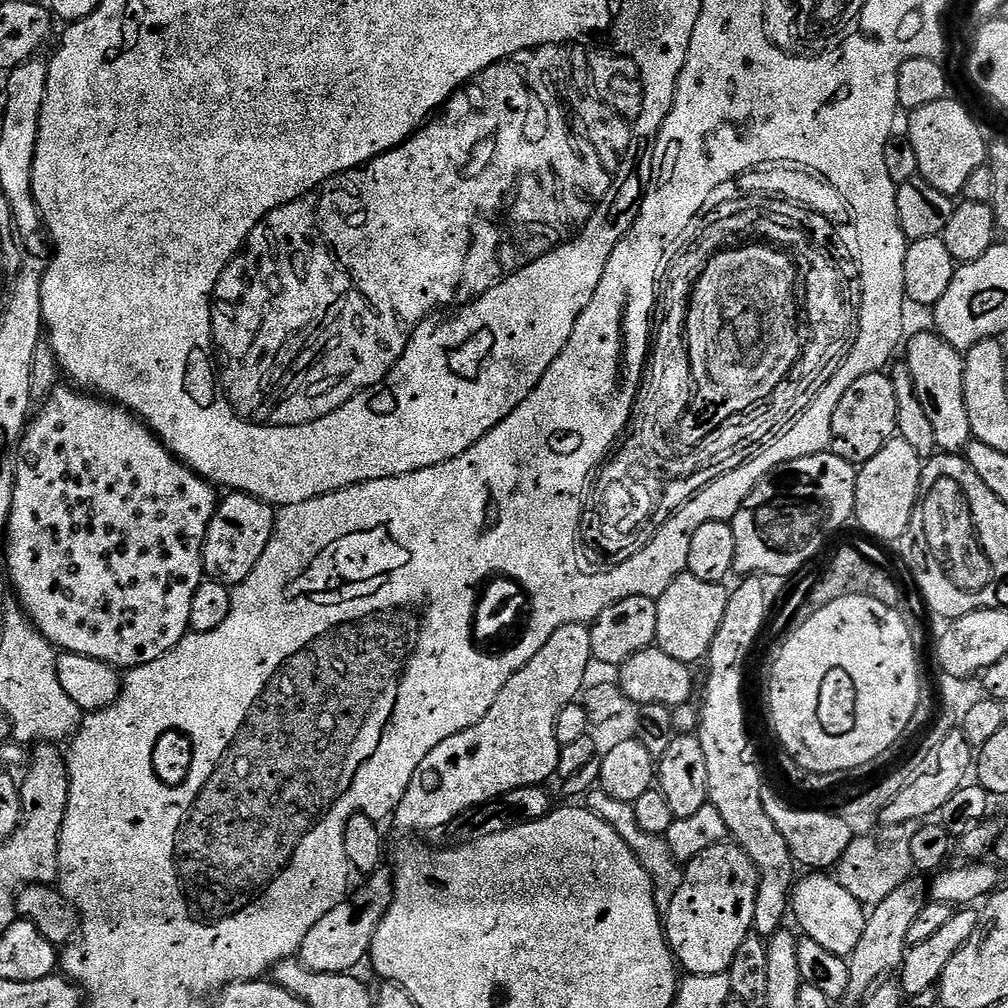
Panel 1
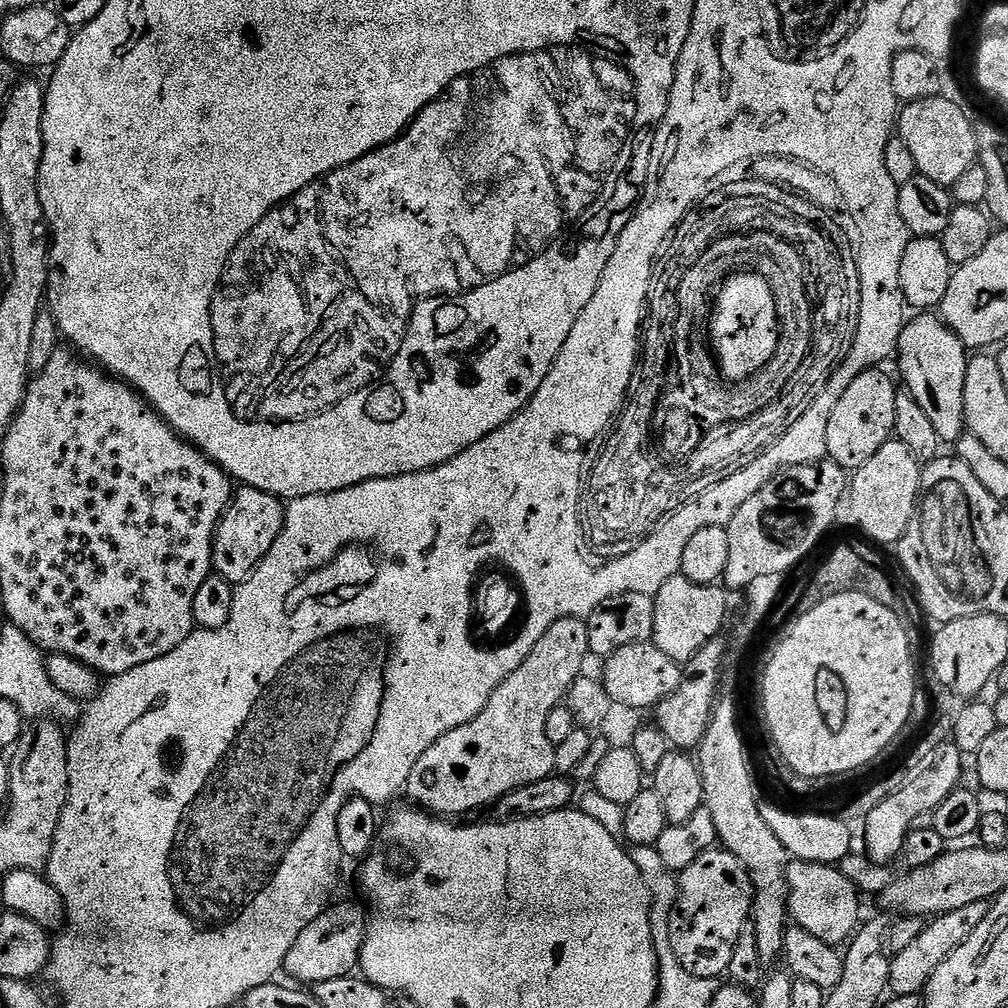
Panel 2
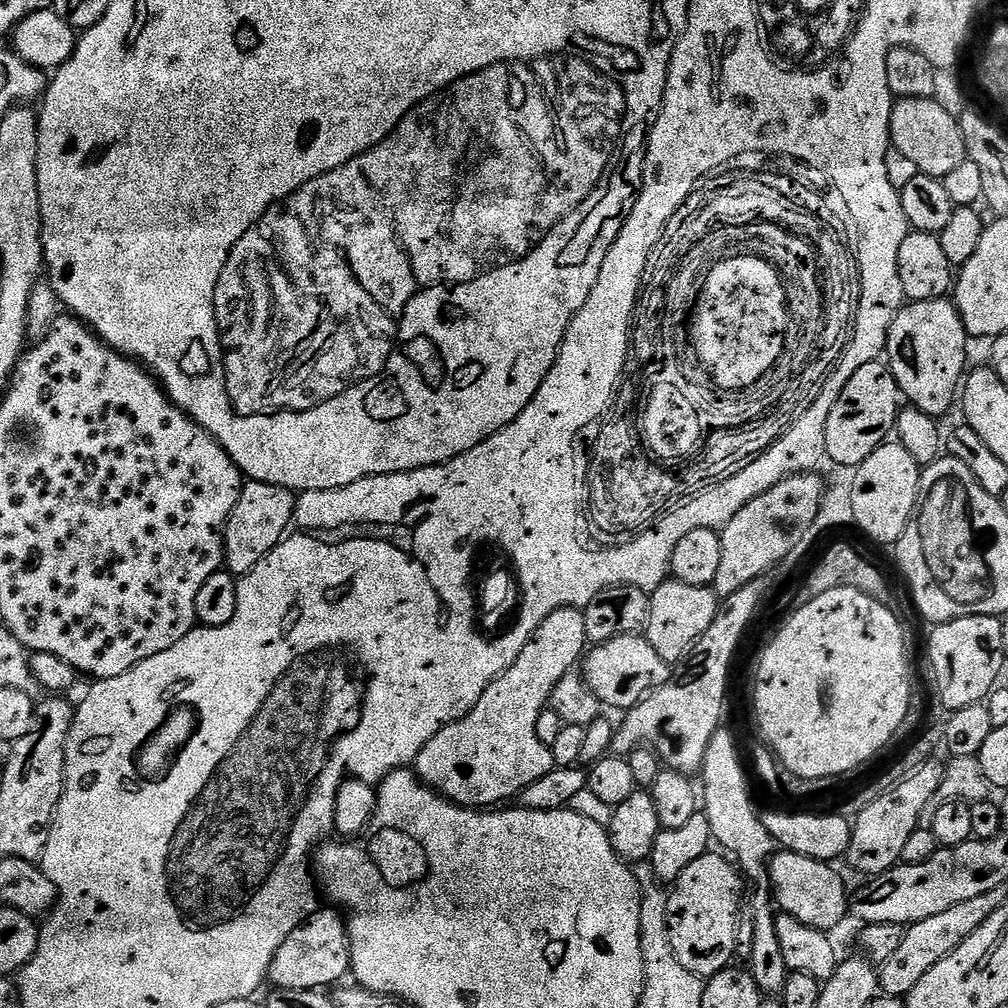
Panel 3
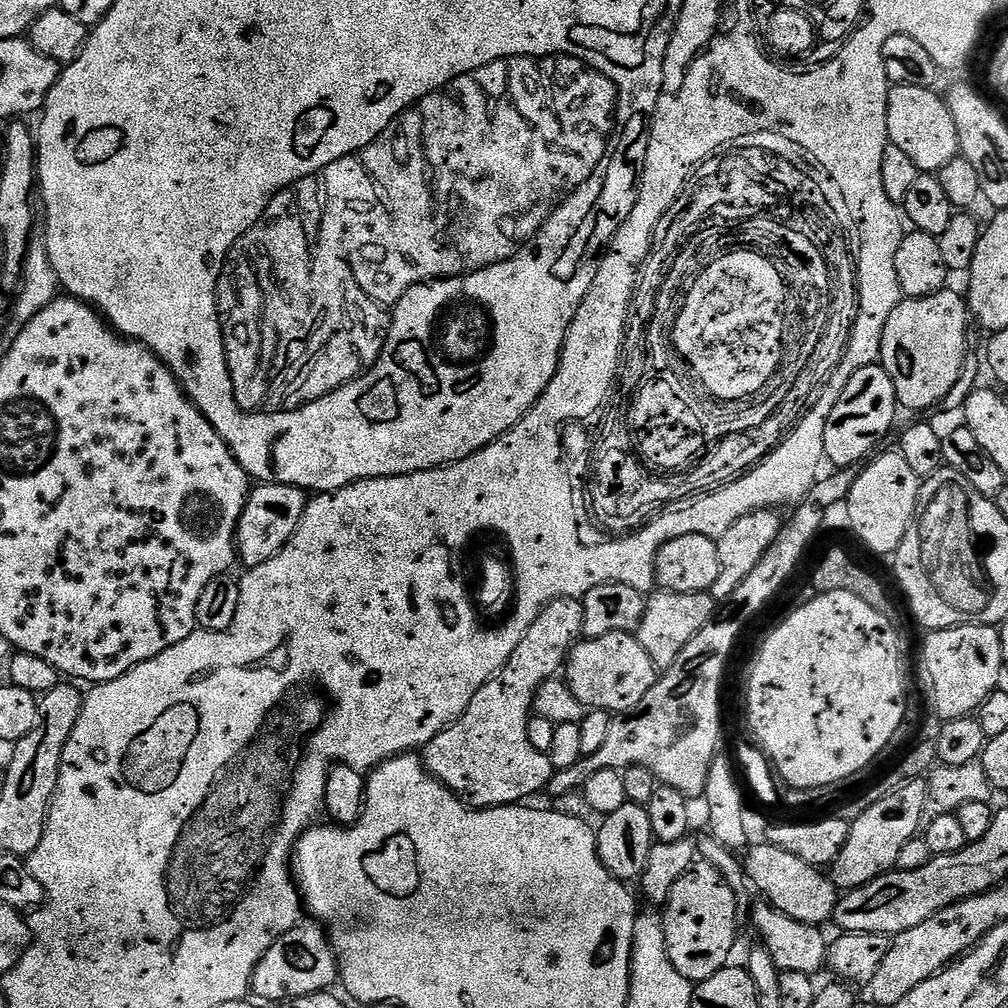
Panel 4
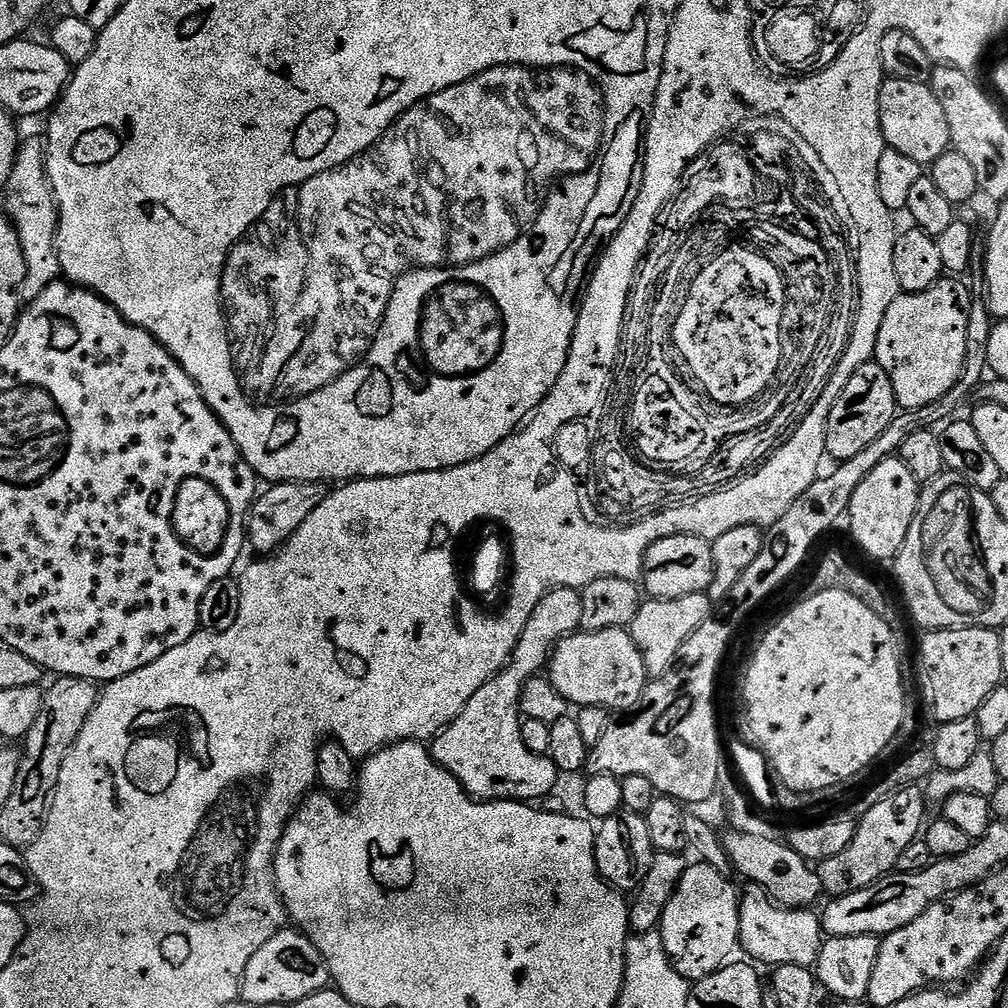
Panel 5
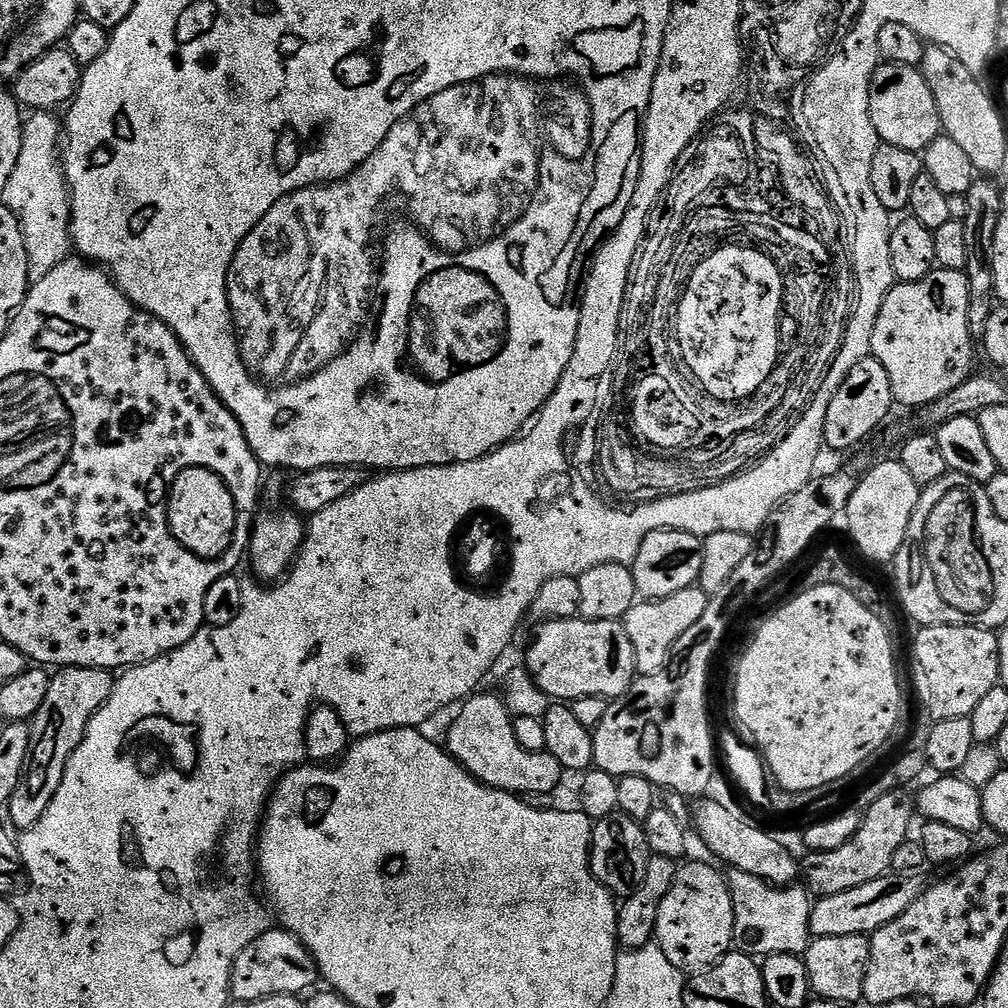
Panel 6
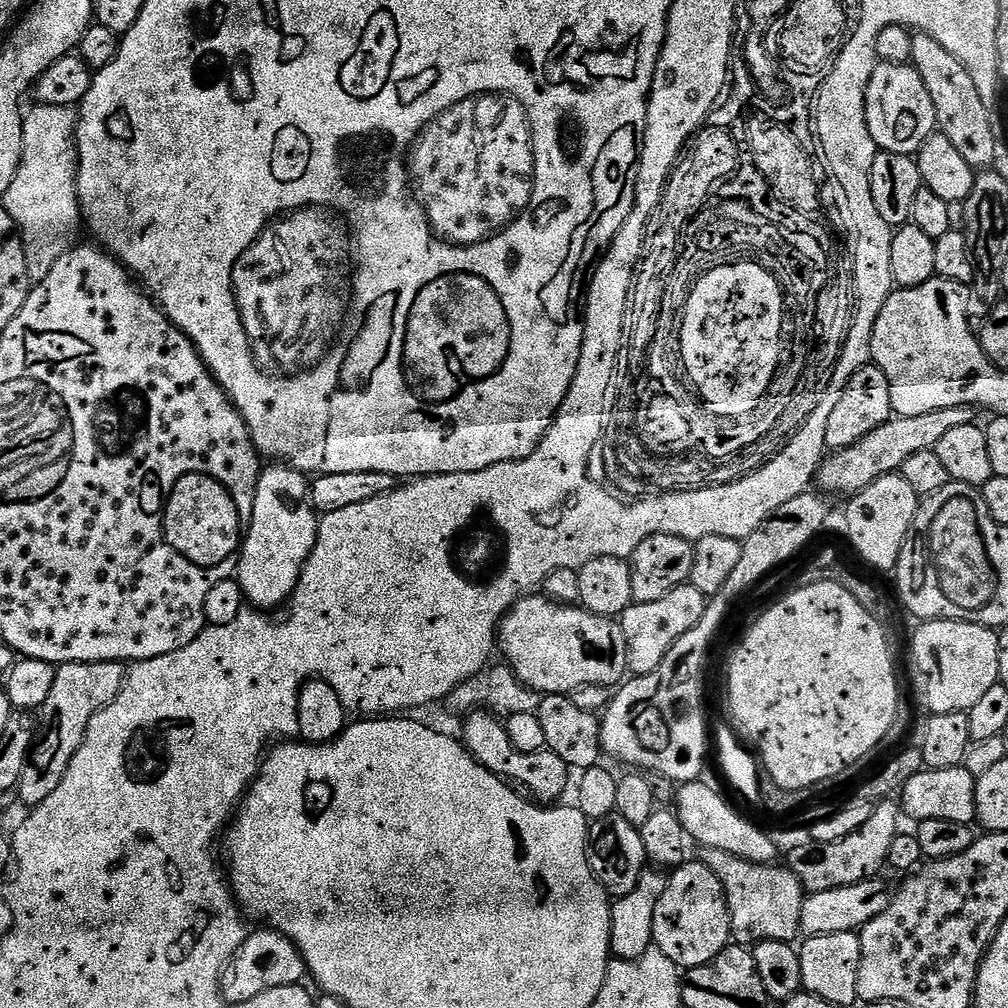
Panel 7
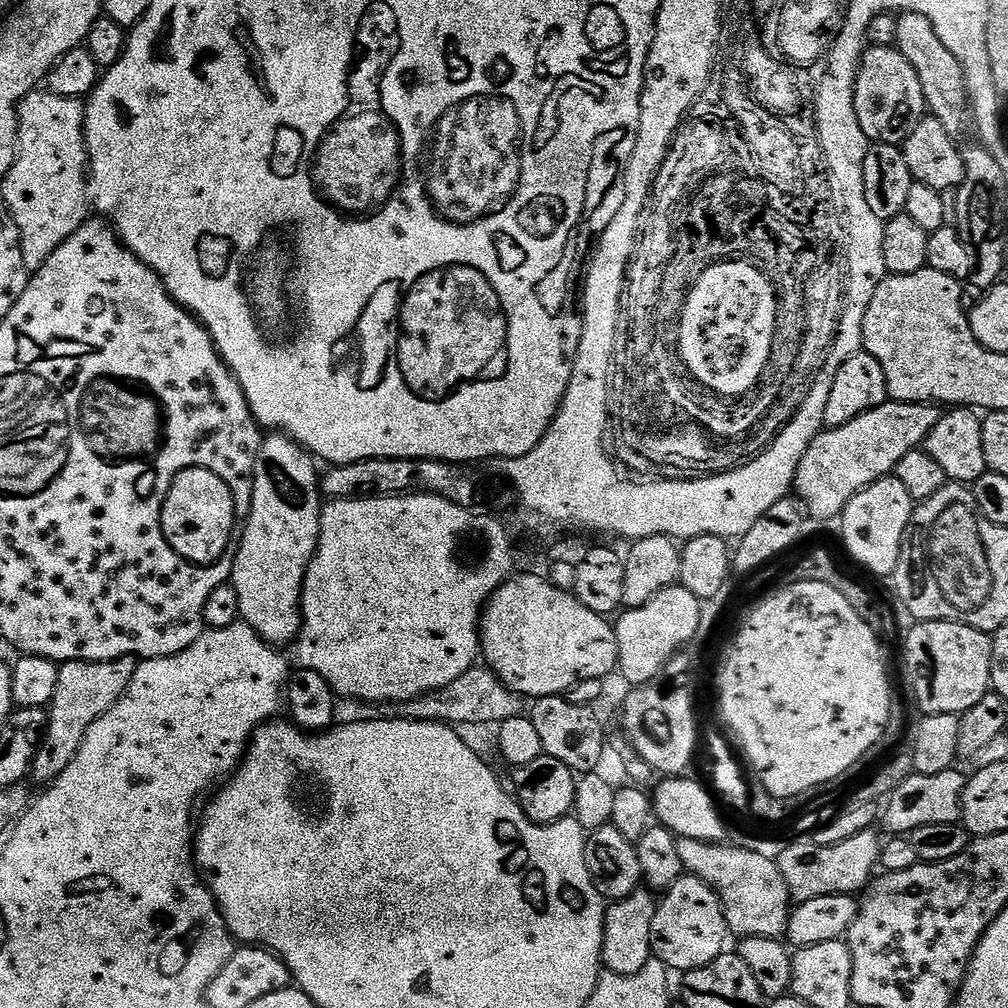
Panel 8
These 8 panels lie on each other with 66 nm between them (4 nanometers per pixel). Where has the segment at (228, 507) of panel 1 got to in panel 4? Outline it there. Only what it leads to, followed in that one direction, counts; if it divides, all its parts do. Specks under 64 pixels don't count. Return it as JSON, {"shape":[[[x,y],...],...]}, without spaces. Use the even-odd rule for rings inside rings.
{"shape":[[[257,483],[249,491],[248,501],[236,524],[236,554],[239,563],[245,569],[262,566],[262,562],[270,562],[282,546],[294,534],[302,514],[308,509],[309,493],[303,488],[295,488],[289,484]]]}

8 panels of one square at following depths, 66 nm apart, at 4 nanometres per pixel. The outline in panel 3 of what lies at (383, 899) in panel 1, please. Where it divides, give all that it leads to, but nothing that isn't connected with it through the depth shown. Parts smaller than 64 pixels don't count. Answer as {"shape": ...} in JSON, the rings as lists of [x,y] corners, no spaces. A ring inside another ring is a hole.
{"shape":[[[328,908],[317,910],[305,924],[294,930],[294,934],[290,934],[290,938],[286,938],[286,942],[282,942],[282,946],[278,946],[268,971],[268,980],[276,983],[277,989],[285,992],[328,990],[339,985],[344,975],[349,975],[352,955],[348,949],[346,920],[339,911]]]}

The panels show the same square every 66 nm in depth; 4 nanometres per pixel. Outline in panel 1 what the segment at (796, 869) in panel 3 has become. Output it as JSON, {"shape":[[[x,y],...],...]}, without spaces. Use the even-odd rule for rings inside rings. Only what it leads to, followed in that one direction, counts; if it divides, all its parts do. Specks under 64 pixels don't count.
{"shape":[[[816,870],[804,874],[797,879],[792,889],[791,915],[800,923],[799,931],[818,946],[830,950],[830,954],[838,954],[845,958],[852,955],[854,946],[858,946],[858,938],[862,938],[862,930],[866,919],[865,905],[854,898],[846,887],[842,886],[835,875]]]}

